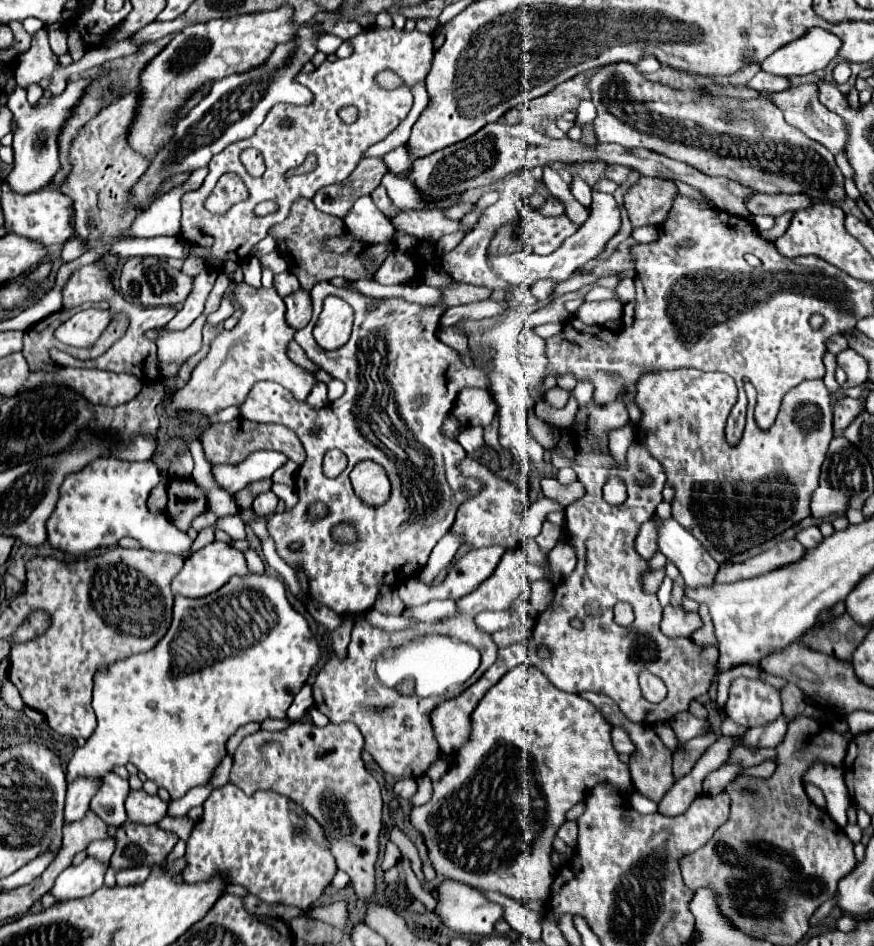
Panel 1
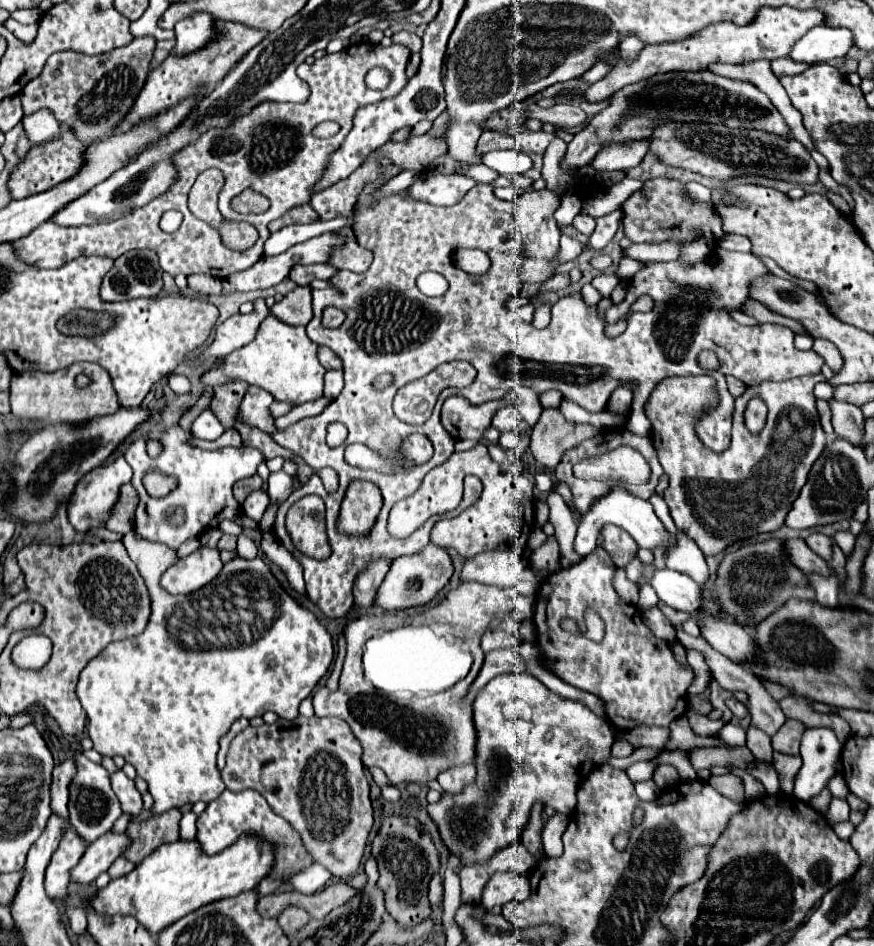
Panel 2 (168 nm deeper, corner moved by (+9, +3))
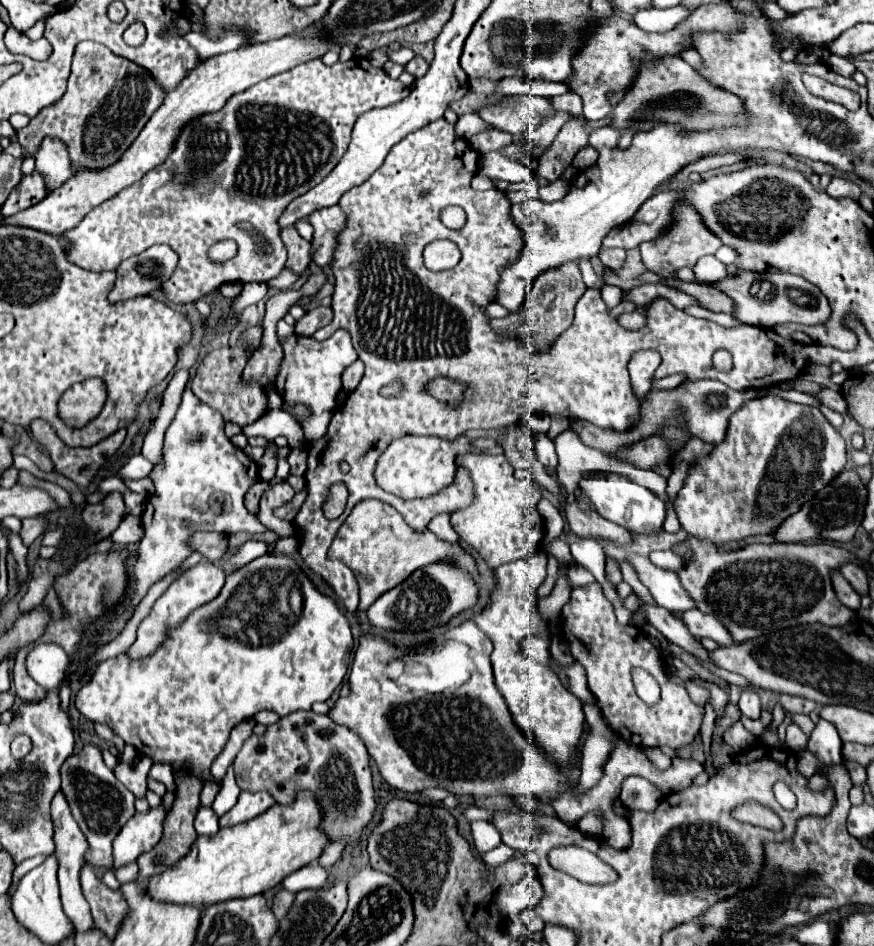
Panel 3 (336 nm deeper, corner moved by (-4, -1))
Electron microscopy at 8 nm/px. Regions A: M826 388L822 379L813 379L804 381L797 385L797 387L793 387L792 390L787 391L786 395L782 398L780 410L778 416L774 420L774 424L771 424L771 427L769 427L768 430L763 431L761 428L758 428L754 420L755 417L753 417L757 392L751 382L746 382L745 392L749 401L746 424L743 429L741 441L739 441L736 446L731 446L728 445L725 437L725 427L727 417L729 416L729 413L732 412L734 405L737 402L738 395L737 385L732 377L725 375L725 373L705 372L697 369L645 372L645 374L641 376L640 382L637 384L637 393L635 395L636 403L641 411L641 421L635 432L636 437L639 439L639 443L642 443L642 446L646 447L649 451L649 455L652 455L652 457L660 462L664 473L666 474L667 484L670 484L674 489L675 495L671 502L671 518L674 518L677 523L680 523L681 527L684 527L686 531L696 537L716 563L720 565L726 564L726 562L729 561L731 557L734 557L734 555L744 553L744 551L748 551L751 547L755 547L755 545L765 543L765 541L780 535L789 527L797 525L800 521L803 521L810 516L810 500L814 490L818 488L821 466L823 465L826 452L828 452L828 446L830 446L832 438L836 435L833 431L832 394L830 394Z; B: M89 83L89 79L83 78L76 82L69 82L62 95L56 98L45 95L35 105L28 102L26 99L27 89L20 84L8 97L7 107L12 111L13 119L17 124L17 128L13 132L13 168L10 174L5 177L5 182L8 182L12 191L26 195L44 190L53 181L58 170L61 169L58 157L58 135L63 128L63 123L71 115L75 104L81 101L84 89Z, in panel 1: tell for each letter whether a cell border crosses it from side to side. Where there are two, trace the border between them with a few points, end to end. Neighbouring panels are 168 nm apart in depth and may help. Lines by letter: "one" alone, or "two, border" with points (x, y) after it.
A: one
B: one

